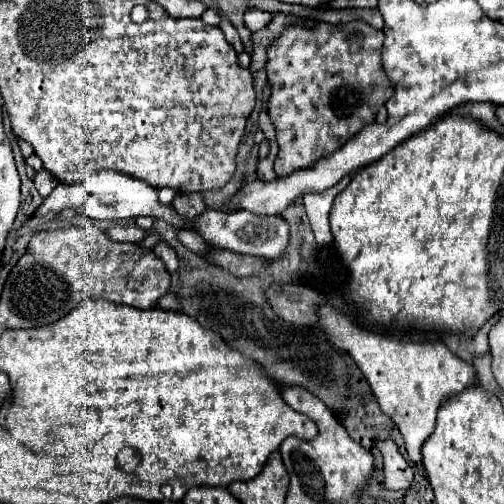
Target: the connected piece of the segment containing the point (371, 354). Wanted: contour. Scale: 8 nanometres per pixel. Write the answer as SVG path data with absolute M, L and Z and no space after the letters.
M321 304L317 308L319 322L317 326L325 332L325 336L343 352L347 352L357 366L361 368L363 376L367 378L379 408L397 424L397 428L403 434L407 454L411 462L419 468L423 476L427 476L425 466L423 466L423 456L421 456L421 446L433 434L435 428L435 418L439 404L463 392L465 388L477 384L477 372L473 364L459 360L455 354L447 350L445 344L441 342L411 342L411 340L399 340L399 338L389 338L381 336L377 332L365 330L357 326L347 314L341 310L333 308L331 304Z

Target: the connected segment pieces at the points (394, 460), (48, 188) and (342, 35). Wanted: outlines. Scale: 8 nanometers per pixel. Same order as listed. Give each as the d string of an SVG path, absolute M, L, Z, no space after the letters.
M377 440L377 450L383 456L383 486L387 490L403 490L413 482L413 466L401 456L397 444L389 440Z
M39 170L37 176L35 176L35 186L37 186L39 194L41 194L43 198L47 198L47 196L53 192L53 188L57 186L57 180L55 180L47 170Z
M357 20L347 24L347 28L337 30L333 24L321 22L319 28L285 28L285 32L271 44L269 60L267 60L267 78L271 96L267 102L267 114L275 126L275 136L279 144L279 152L275 156L275 172L277 176L289 176L297 168L307 168L317 164L321 156L329 156L335 152L349 136L355 136L365 124L373 124L377 110L385 106L389 96L393 94L393 84L385 76L381 64L381 48L385 34L383 30L375 30L365 22Z

